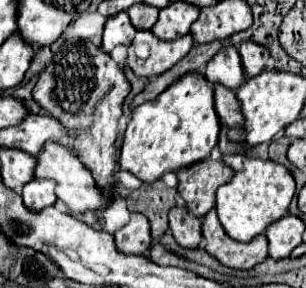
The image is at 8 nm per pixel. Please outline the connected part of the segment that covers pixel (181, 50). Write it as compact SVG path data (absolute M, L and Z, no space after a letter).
M139 31L129 45L125 65L131 67L139 77L155 77L181 61L193 45L193 35L189 33L175 41L161 41L151 31Z

